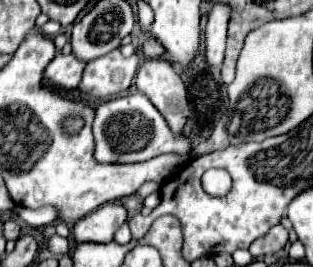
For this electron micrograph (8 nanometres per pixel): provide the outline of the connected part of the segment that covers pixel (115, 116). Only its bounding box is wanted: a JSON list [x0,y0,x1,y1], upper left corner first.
[94,93,192,163]

